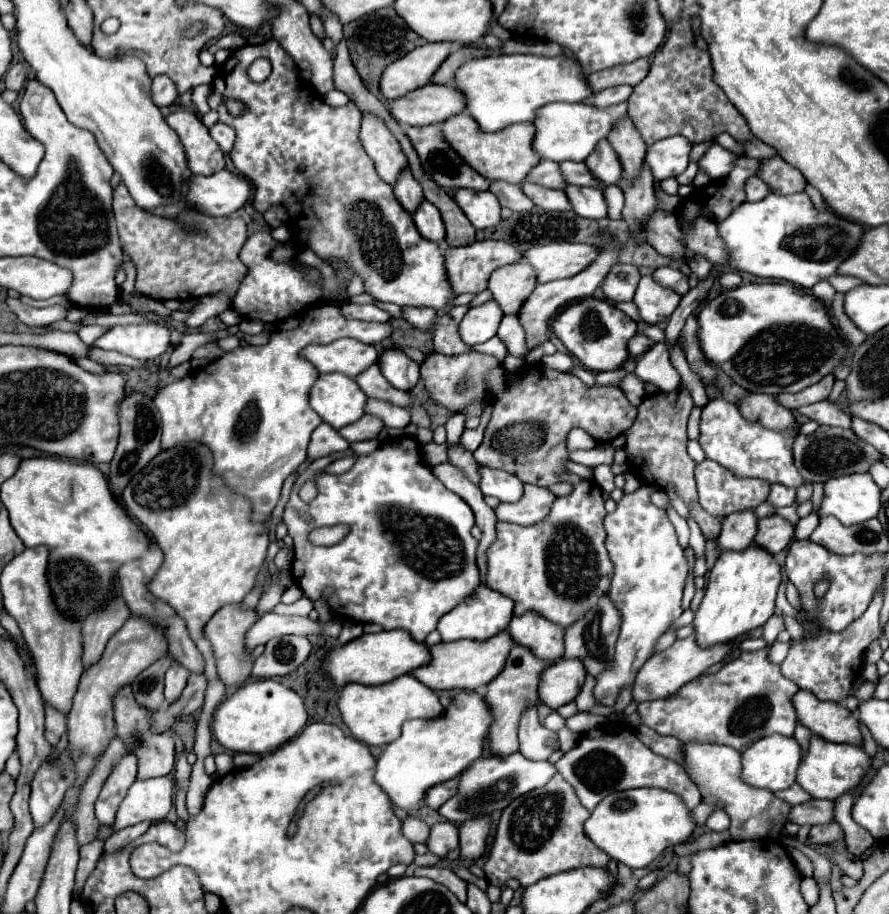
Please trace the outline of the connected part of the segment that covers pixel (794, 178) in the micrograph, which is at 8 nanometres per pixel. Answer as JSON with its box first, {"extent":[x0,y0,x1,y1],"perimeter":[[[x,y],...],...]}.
{"extent":[758,156,806,194],"perimeter":[[[778,156],[760,160],[758,178],[764,180],[774,194],[796,194],[806,188],[804,176]]]}

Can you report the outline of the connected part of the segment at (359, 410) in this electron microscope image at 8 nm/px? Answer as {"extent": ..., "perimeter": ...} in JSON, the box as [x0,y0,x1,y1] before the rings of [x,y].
{"extent":[310,374,368,430],"perimeter":[[[320,374],[310,392],[310,406],[332,428],[340,430],[362,418],[368,396],[344,374]]]}

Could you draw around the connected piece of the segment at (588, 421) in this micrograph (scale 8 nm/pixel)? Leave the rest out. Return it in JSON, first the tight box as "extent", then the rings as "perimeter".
{"extent":[474,362,636,488],"perimeter":[[[526,362],[512,374],[506,388],[494,394],[492,416],[484,430],[484,442],[476,450],[474,458],[478,464],[506,470],[526,484],[548,488],[562,482],[562,474],[568,474],[568,430],[584,428],[596,442],[612,442],[634,424],[634,418],[636,408],[628,402],[620,388],[588,388],[572,372],[552,370],[542,362]]]}

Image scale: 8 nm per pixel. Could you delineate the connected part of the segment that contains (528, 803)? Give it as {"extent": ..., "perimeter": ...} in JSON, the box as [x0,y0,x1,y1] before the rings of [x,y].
{"extent":[484,774,610,888],"perimeter":[[[556,774],[546,786],[516,798],[500,816],[496,838],[484,864],[486,880],[492,886],[504,888],[506,882],[514,878],[526,888],[540,878],[558,872],[584,866],[606,868],[610,856],[594,846],[584,834],[584,822],[588,816],[590,812],[580,804],[574,788],[560,774]]]}

